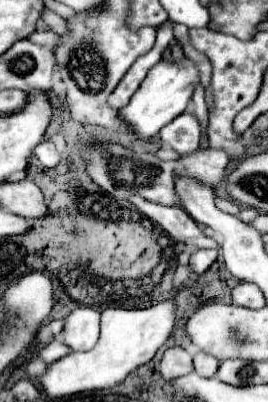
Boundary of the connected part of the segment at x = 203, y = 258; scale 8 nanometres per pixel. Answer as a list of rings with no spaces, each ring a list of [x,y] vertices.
[[[197,250],[189,258],[189,268],[197,274],[203,274],[215,262],[215,258],[217,258],[217,250]]]

